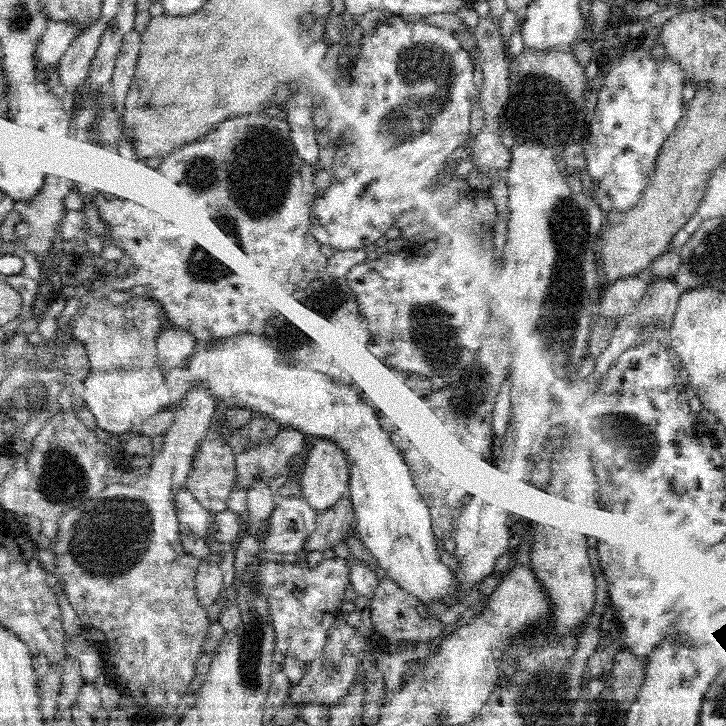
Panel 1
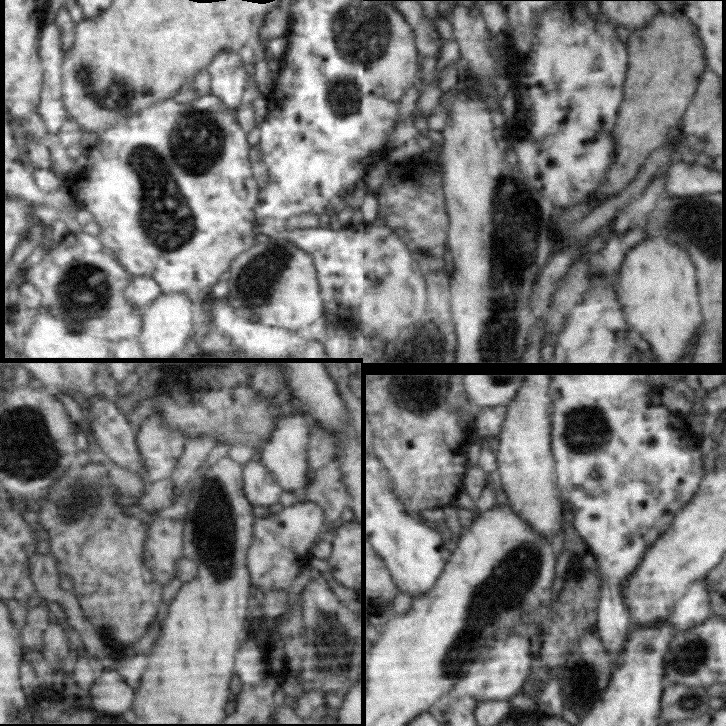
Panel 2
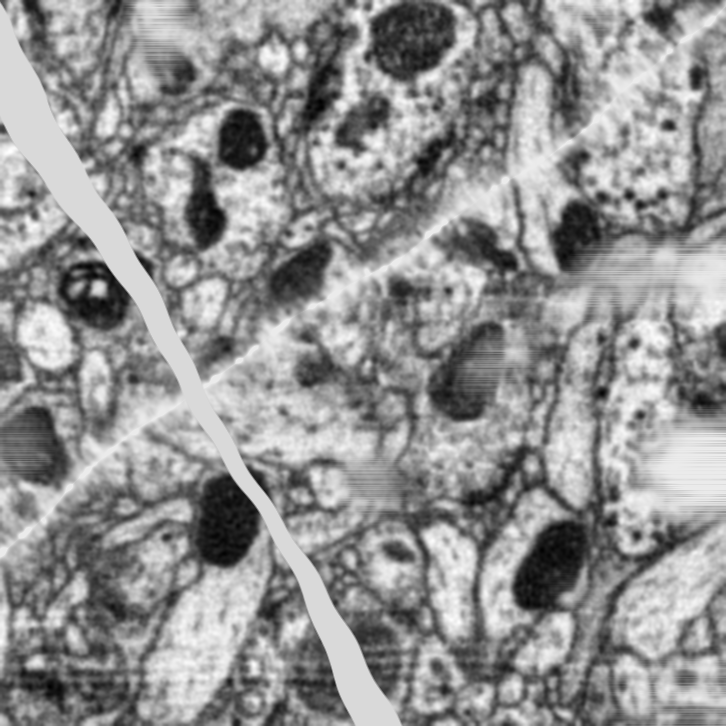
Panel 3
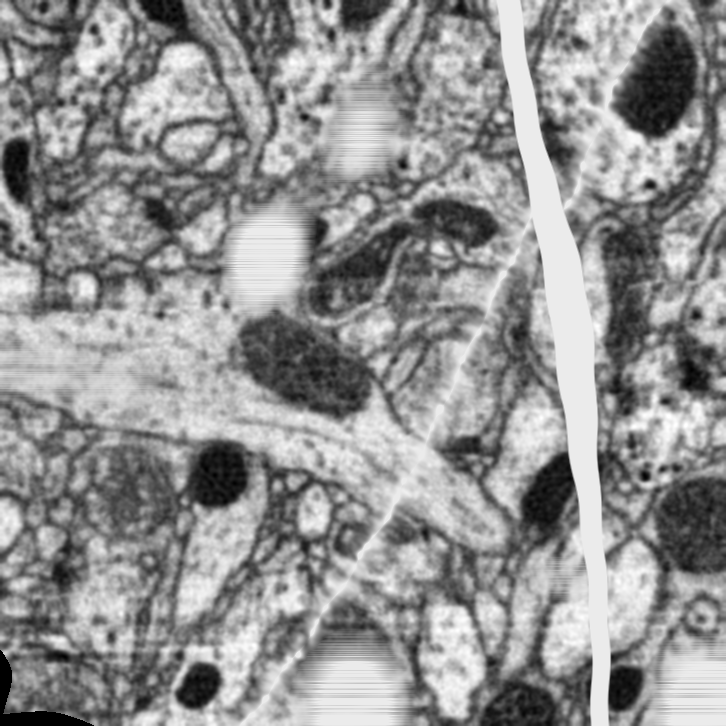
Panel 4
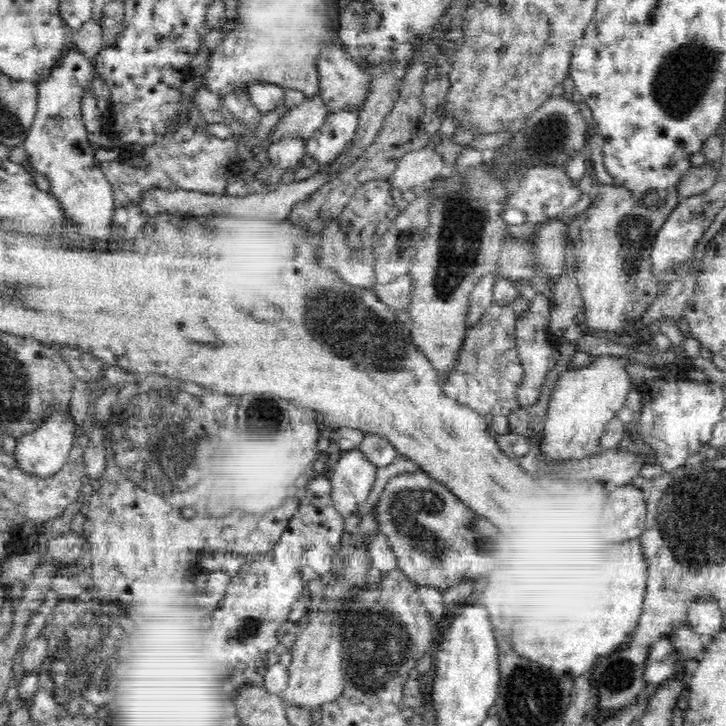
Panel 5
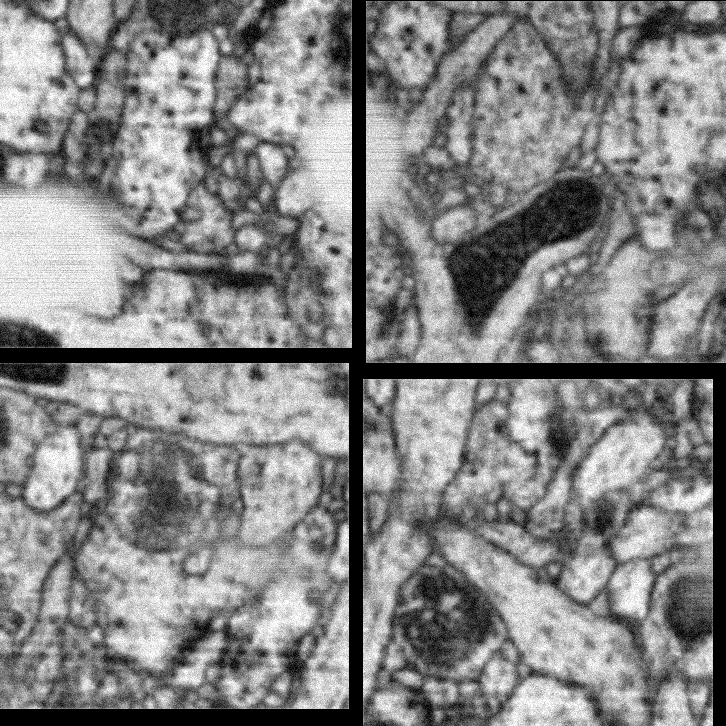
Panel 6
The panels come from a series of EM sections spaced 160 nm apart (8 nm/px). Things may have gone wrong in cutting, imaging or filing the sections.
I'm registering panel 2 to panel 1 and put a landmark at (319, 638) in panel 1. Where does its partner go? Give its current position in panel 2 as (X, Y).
(289, 593)

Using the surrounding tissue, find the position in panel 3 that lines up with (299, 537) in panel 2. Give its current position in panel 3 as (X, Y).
(330, 542)

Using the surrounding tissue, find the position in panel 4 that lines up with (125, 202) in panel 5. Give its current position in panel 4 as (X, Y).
(69, 253)

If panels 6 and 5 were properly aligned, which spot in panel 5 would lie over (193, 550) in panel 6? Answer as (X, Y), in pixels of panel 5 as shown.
(195, 491)

